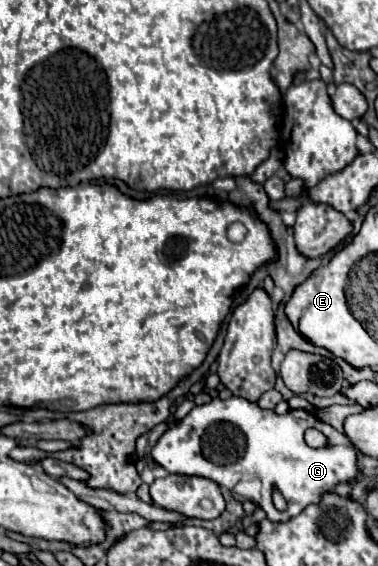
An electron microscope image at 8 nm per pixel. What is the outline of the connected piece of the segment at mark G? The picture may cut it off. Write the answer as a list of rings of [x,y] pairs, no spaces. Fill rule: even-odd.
[[[234,396],[228,400],[214,398],[204,406],[194,406],[180,424],[174,424],[162,434],[150,450],[150,458],[168,472],[210,478],[226,486],[238,500],[240,496],[234,492],[236,482],[258,478],[264,488],[264,512],[272,522],[284,522],[298,516],[308,504],[318,504],[324,492],[330,492],[340,482],[358,482],[362,470],[356,464],[356,454],[346,434],[334,430],[306,410],[290,410],[278,416],[274,410],[262,410],[258,404]],[[308,428],[322,430],[328,444],[310,448],[304,442],[304,430]],[[272,490],[280,490],[286,498],[286,512],[274,508]]]

